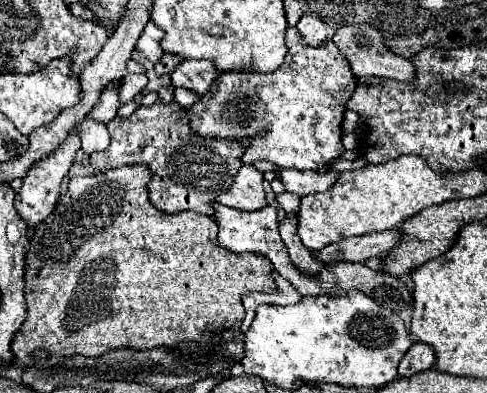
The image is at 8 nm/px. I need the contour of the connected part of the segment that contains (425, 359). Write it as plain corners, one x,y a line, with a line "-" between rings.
414,343
410,351
404,355
398,375
400,377
412,377
416,373
422,373
434,365
434,349
424,343

